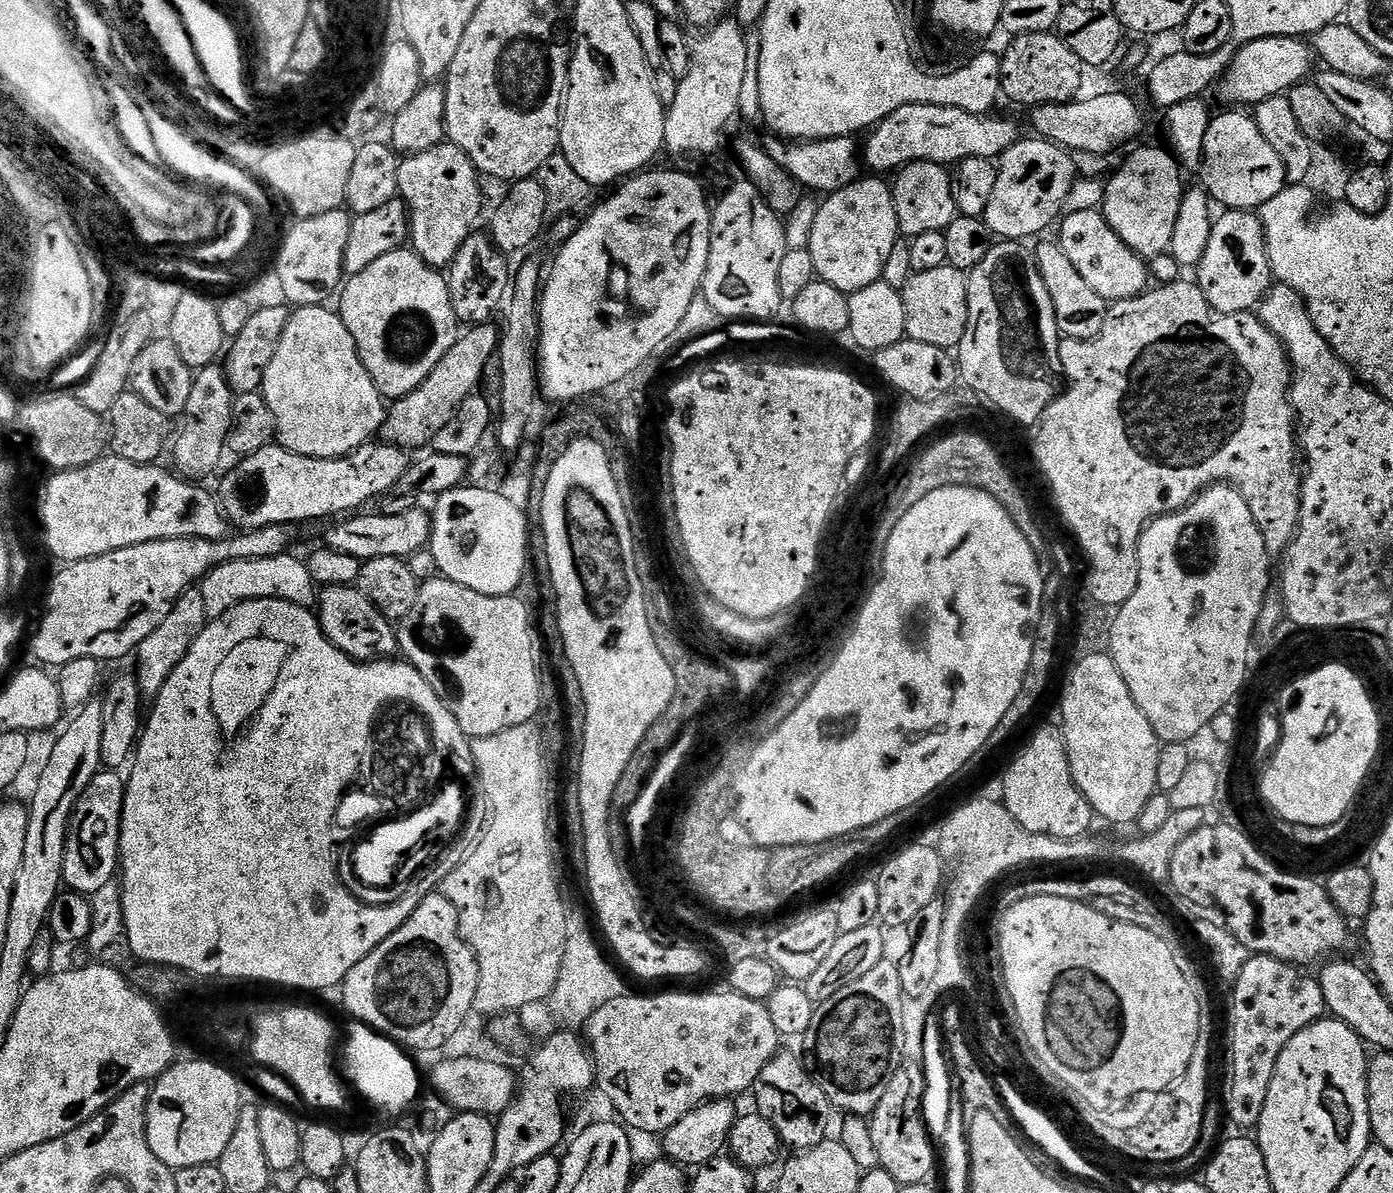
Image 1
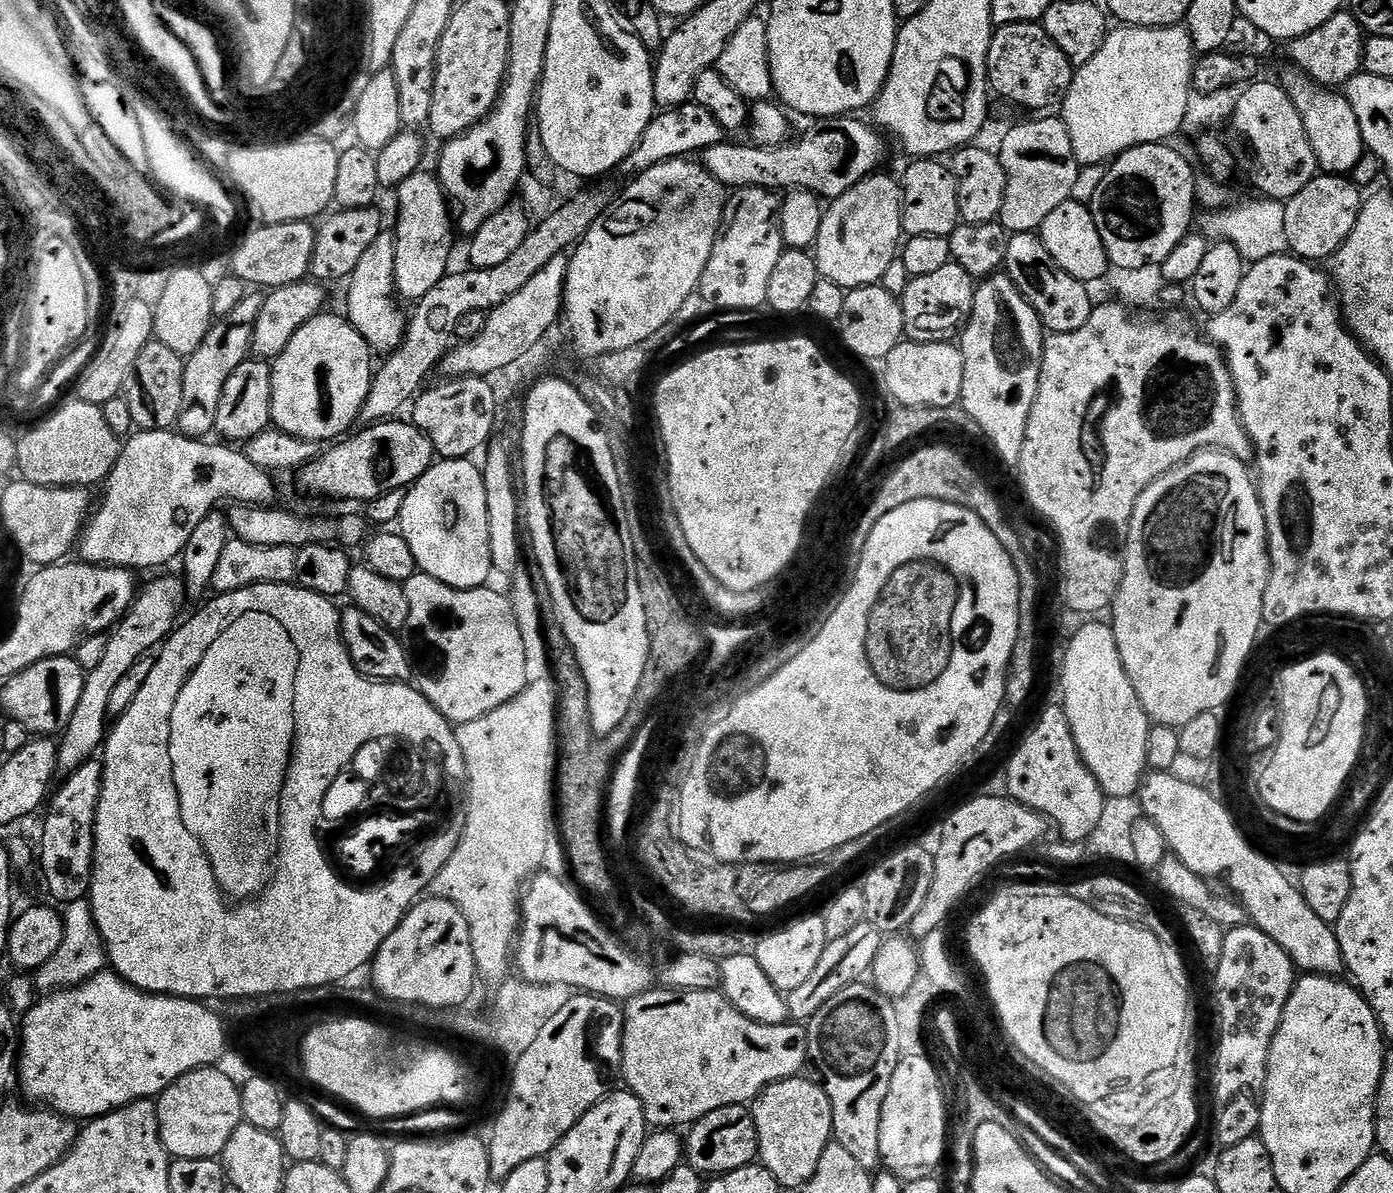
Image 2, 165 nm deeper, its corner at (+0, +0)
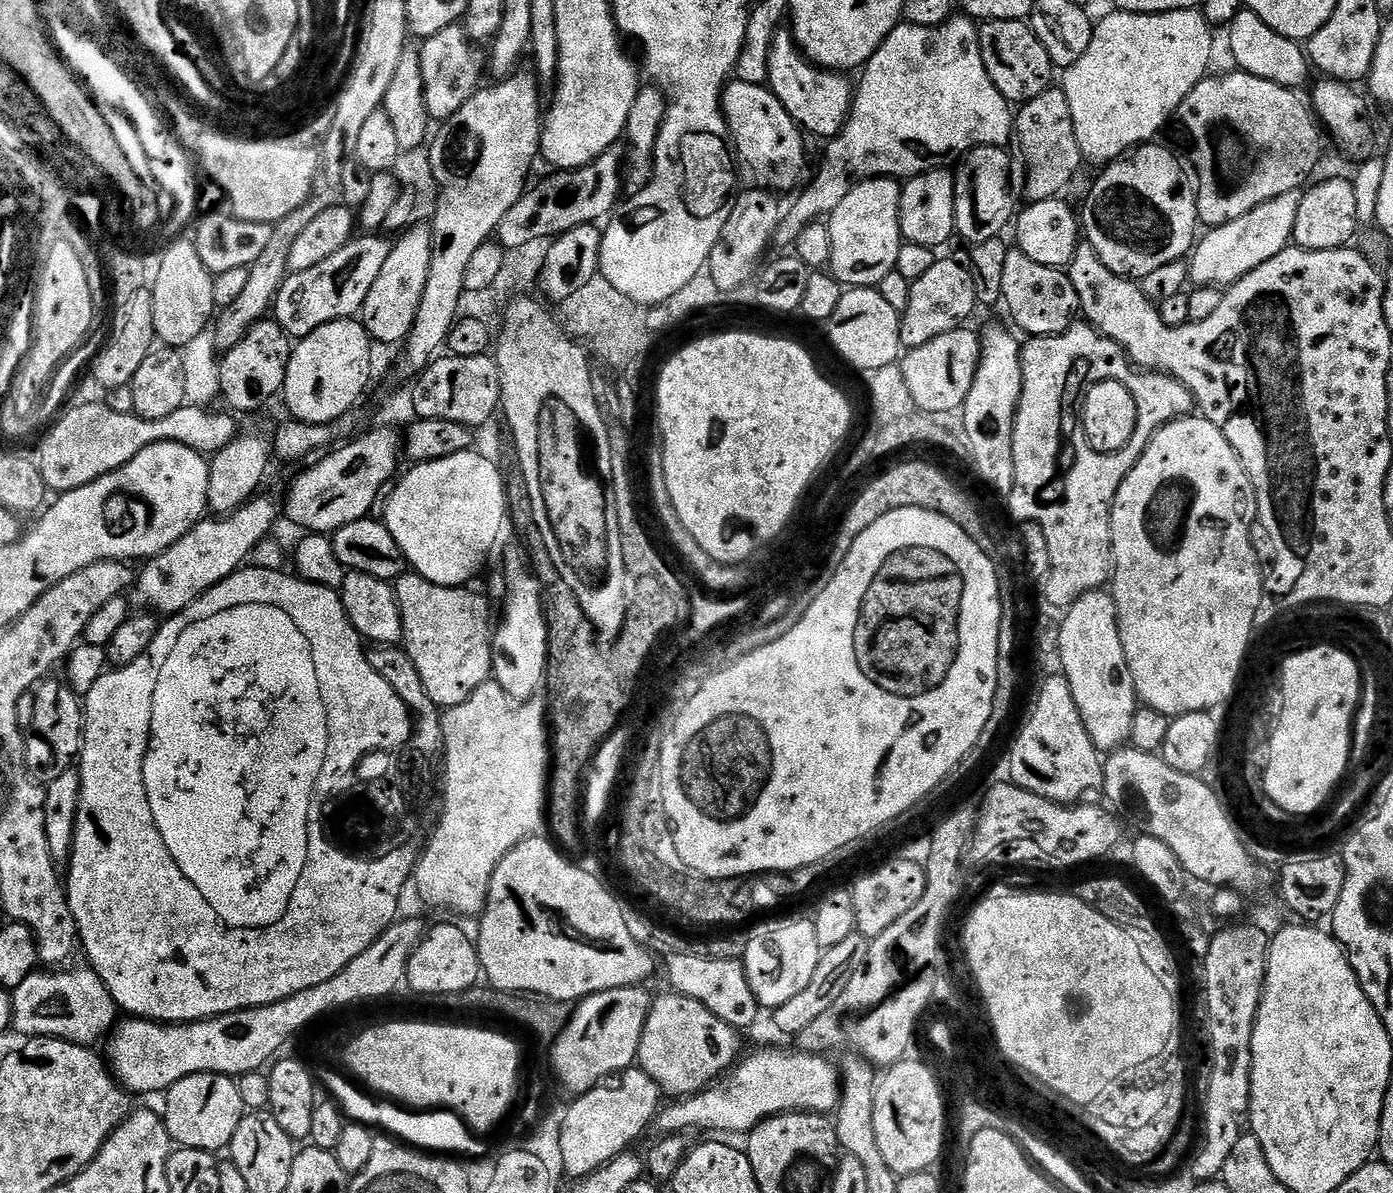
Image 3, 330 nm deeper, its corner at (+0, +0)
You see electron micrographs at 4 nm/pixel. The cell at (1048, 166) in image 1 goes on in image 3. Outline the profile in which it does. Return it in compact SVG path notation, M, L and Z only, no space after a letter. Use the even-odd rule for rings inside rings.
M1053 86L1023 105L1016 114L1014 132L1025 156L1025 197L1030 202L1059 197L1084 164L1063 87Z

